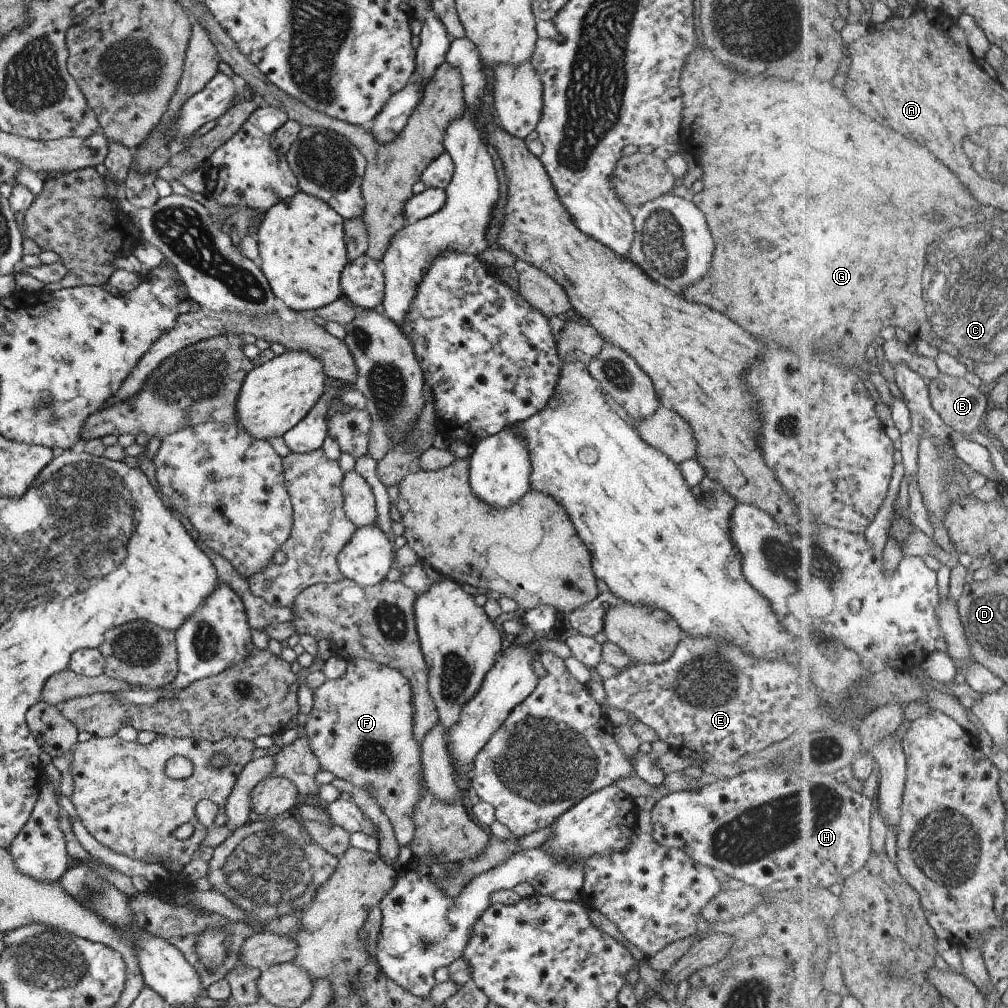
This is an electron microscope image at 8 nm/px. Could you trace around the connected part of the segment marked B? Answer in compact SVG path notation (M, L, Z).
M940 374L927 386L931 406L941 415L945 426L957 433L968 435L977 432L992 407L987 396L964 377Z

